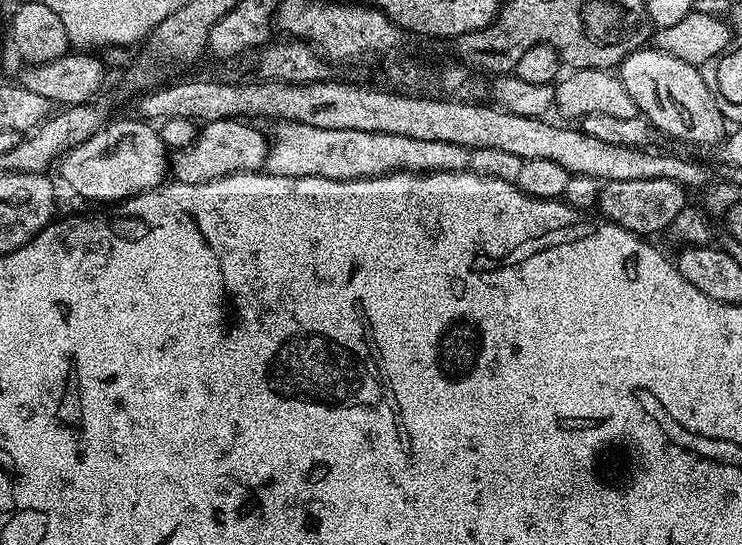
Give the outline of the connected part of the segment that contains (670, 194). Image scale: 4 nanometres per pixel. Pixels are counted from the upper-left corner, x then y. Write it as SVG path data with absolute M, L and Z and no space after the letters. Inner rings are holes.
M638 178L634 182L618 182L609 180L601 187L598 201L598 212L609 224L617 224L630 230L635 236L652 238L655 232L663 233L678 218L678 214L689 203L689 193L678 182L666 178Z

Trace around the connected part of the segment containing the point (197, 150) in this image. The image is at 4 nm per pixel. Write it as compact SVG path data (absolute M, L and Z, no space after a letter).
M243 119L235 120L210 120L197 131L192 145L188 145L180 151L173 151L170 156L170 172L178 184L201 184L202 182L214 182L223 176L229 176L235 172L258 172L264 167L267 158L270 140L256 128L251 128L251 123Z

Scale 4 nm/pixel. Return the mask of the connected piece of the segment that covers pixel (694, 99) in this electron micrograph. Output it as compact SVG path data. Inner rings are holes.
M645 46L637 52L631 52L618 66L620 80L626 86L630 98L634 98L639 115L646 119L657 133L665 132L676 140L685 140L688 144L719 145L726 135L726 121L718 110L716 99L704 81L703 71L690 62L682 62L682 58L674 58L660 51L655 46Z

